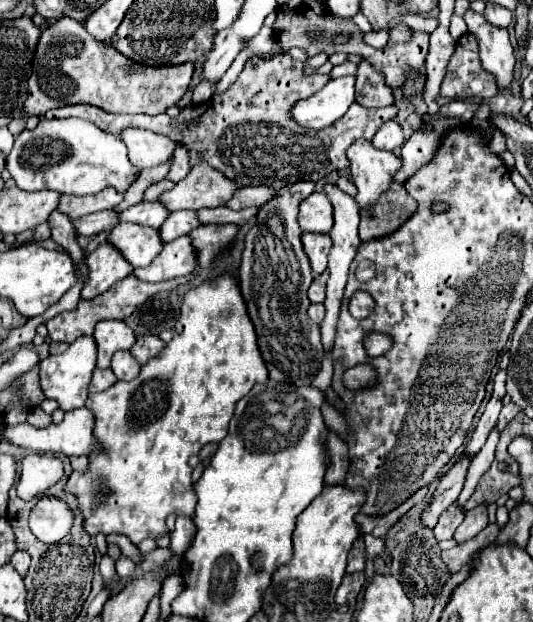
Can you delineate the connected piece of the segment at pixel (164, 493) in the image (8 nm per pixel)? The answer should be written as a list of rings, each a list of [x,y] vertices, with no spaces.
[[[233,271],[217,275],[213,281],[203,281],[191,287],[181,303],[173,339],[165,349],[149,359],[137,379],[117,381],[113,387],[87,397],[85,407],[95,415],[95,437],[103,445],[103,453],[89,457],[89,471],[73,471],[65,491],[77,495],[79,509],[85,517],[85,531],[127,535],[135,545],[145,537],[161,537],[169,533],[165,519],[169,513],[193,515],[195,491],[191,483],[189,457],[197,455],[203,445],[219,443],[229,429],[235,403],[245,397],[255,383],[267,383],[267,367],[257,347],[255,327],[249,319],[245,299],[241,295],[239,277]]]

